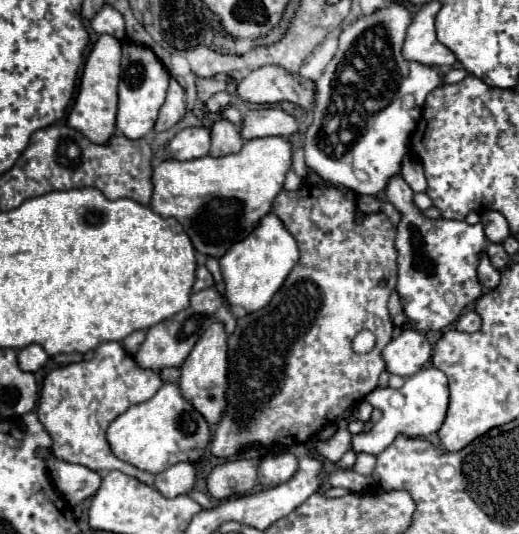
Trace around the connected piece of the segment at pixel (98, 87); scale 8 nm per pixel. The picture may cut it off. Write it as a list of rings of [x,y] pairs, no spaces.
[[[99,35],[93,45],[79,83],[77,99],[69,111],[67,125],[81,131],[93,143],[107,143],[115,133],[115,113],[117,113],[117,83],[121,73],[121,41],[109,35]]]

